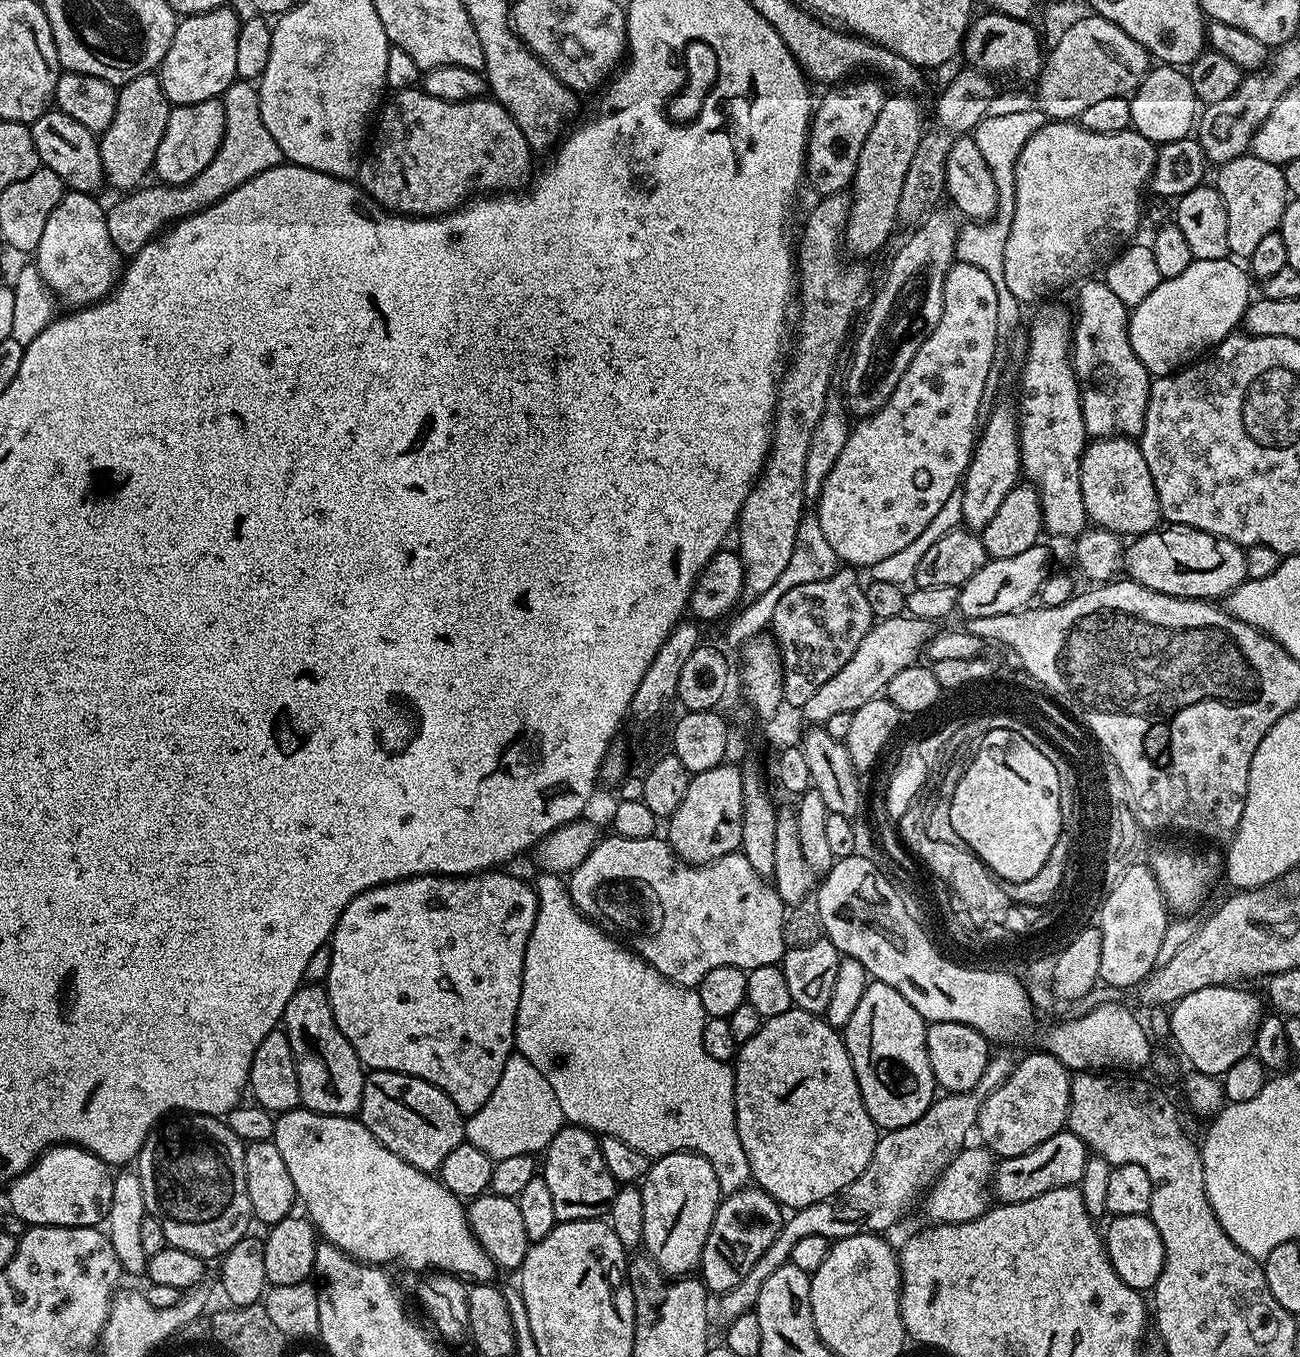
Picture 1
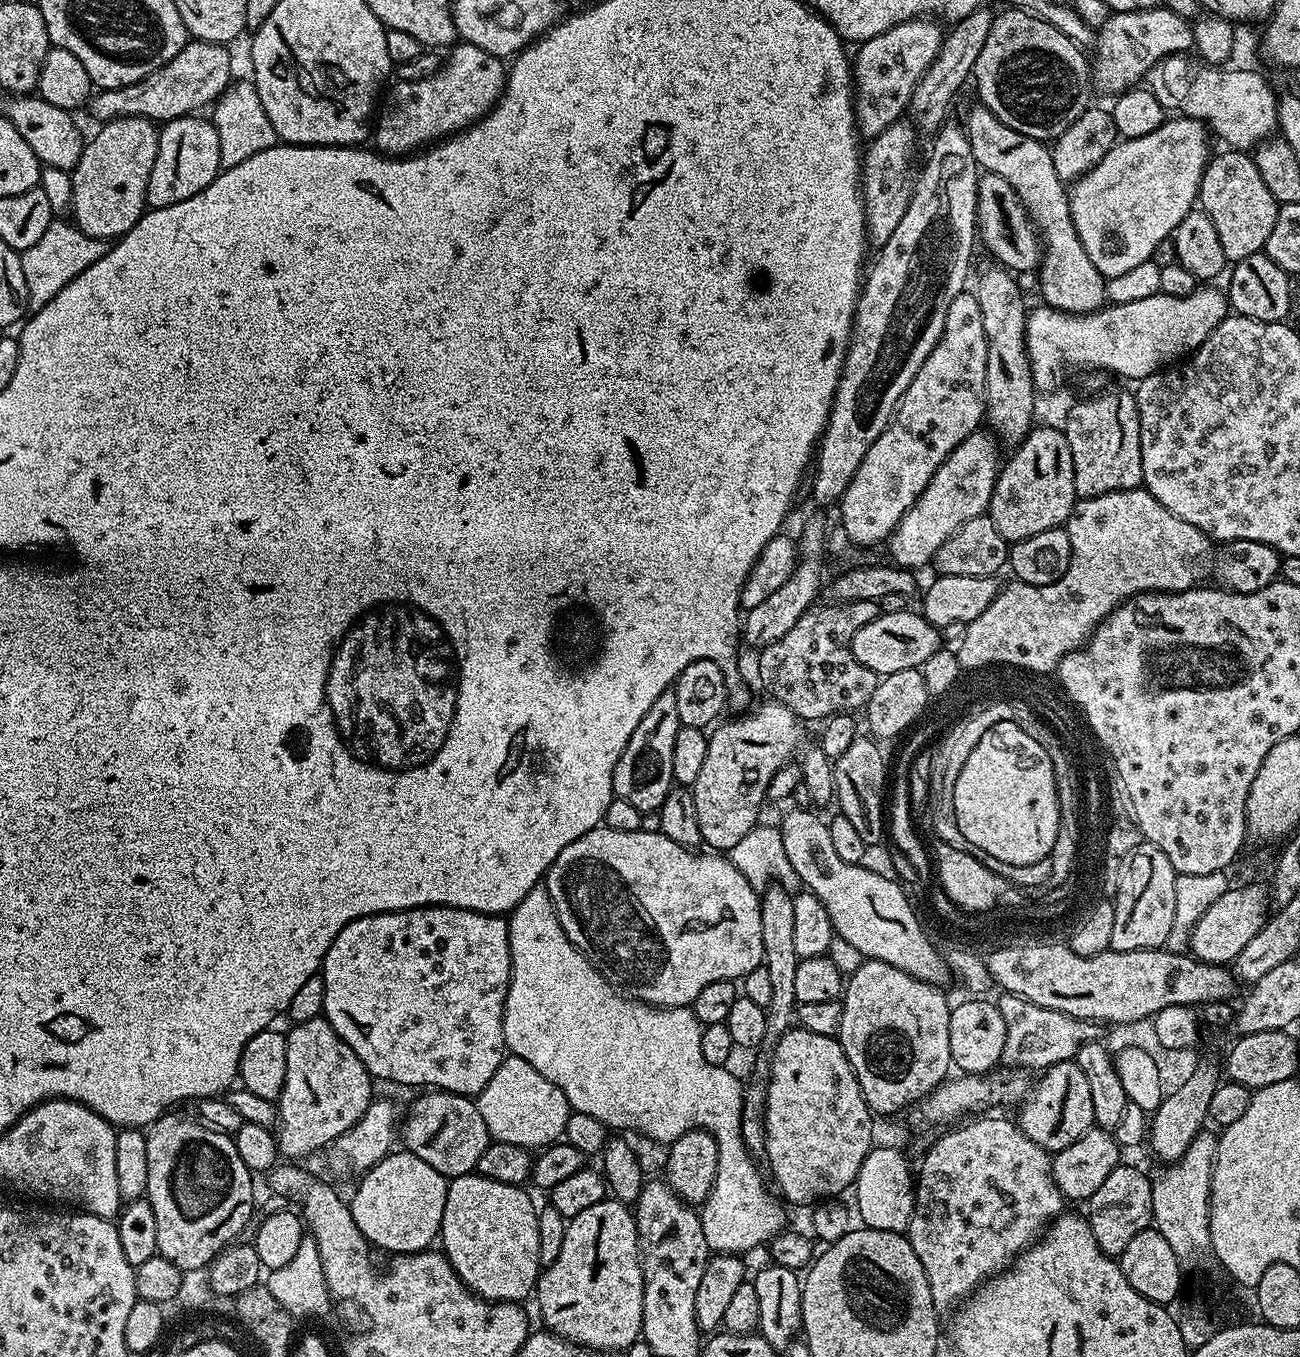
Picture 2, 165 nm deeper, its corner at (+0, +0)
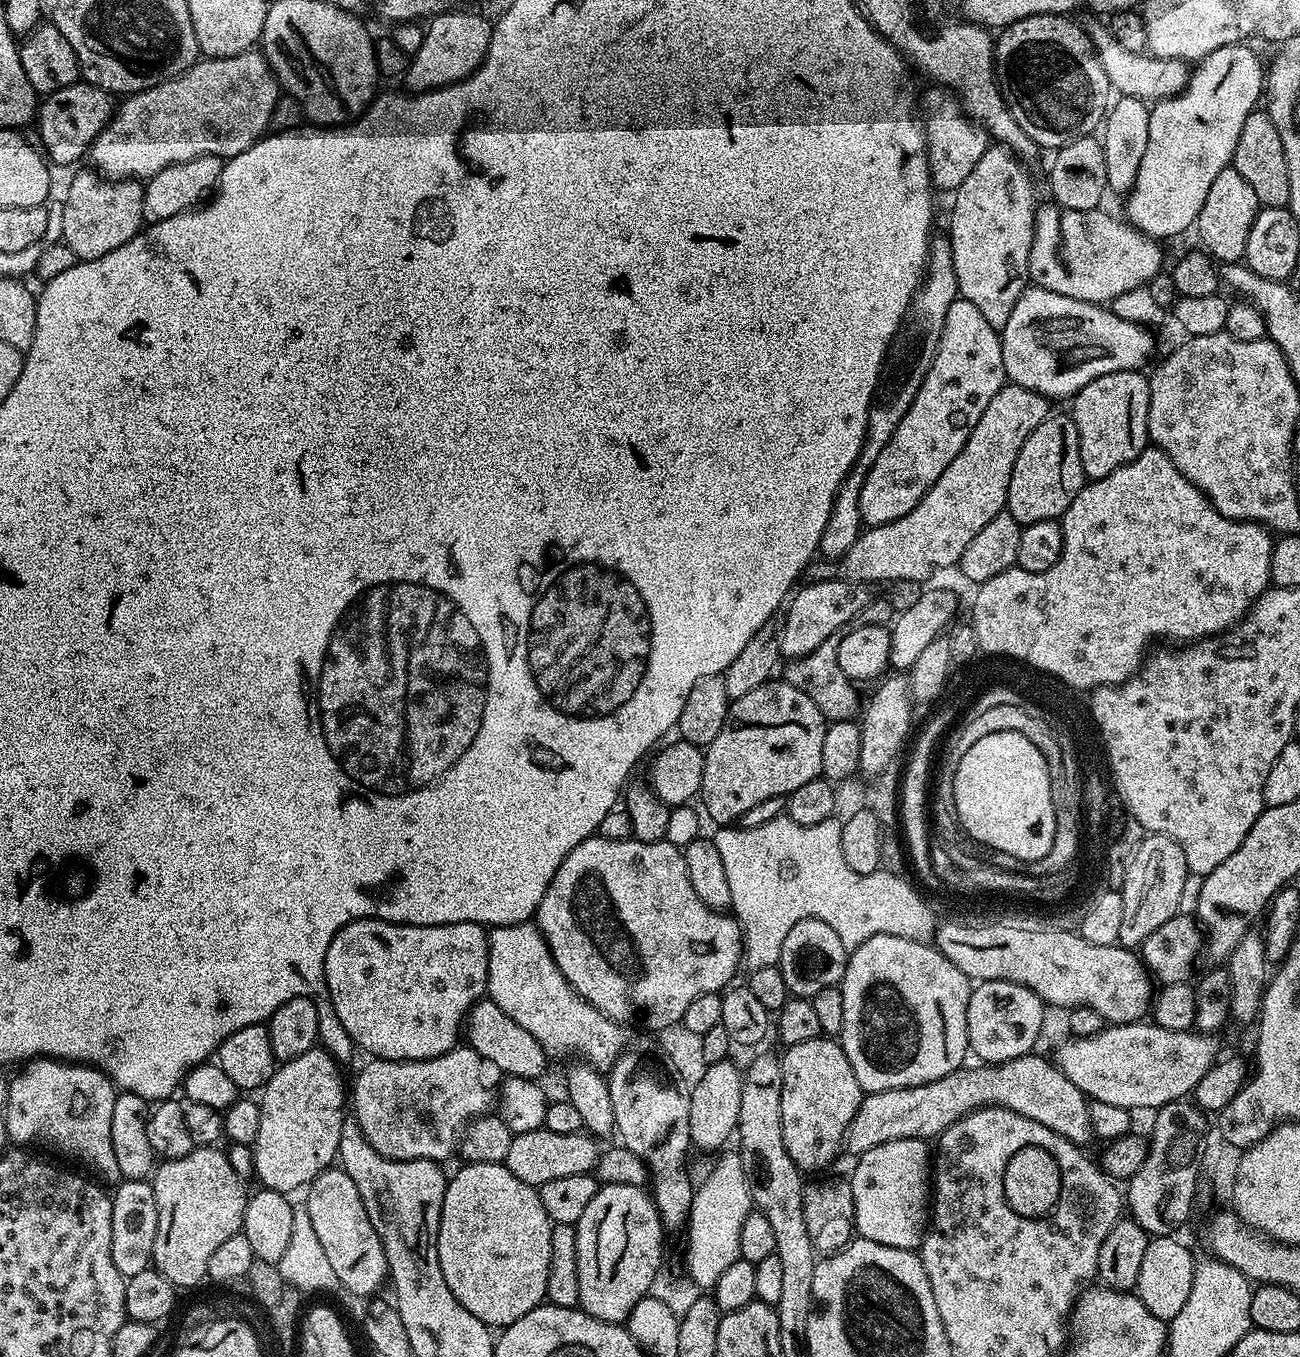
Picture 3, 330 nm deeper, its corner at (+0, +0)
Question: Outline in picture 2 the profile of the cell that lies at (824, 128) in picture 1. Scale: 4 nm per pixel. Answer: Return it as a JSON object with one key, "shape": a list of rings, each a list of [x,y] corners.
{"shape":[[[932,18],[907,20],[874,38],[863,41],[854,52],[854,107],[856,110],[856,130],[861,137],[871,138],[882,134],[895,120],[908,112],[918,82],[930,70],[934,58],[944,44],[945,29]]]}

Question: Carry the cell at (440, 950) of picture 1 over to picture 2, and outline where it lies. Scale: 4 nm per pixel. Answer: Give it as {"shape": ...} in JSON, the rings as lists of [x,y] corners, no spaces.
{"shape":[[[411,908],[401,912],[379,912],[373,916],[363,916],[354,922],[350,922],[336,935],[330,950],[324,956],[322,975],[324,977],[324,985],[326,986],[326,998],[324,999],[324,1010],[322,1013],[324,1019],[330,1022],[330,1026],[334,1026],[334,1030],[343,1038],[346,1046],[350,1046],[350,1050],[354,1050],[354,1054],[358,1054],[358,1058],[366,1066],[369,1076],[377,1081],[393,1080],[396,1084],[428,1084],[424,1086],[431,1086],[433,1089],[441,1092],[453,1092],[459,1096],[476,1098],[486,1084],[490,1082],[490,1078],[494,1077],[494,1072],[498,1070],[499,1064],[506,1057],[506,1049],[504,1047],[504,1003],[506,1002],[508,983],[510,982],[510,938],[508,937],[508,922],[504,916],[491,916],[485,912],[471,912],[461,908]]]}

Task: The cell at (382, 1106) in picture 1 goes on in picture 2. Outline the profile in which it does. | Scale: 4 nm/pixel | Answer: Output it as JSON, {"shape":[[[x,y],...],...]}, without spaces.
{"shape":[[[428,1090],[408,1108],[408,1117],[402,1120],[402,1144],[422,1162],[434,1166],[445,1178],[466,1176],[476,1172],[478,1158],[489,1146],[490,1137],[479,1113],[475,1099],[453,1092]]]}

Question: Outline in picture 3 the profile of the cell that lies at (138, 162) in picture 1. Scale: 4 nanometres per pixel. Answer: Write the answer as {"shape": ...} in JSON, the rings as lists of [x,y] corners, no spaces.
{"shape":[[[95,170],[80,172],[68,184],[68,193],[63,193],[63,227],[62,244],[73,252],[77,261],[102,258],[102,254],[110,254],[110,250],[118,250],[130,238],[134,238],[142,231],[145,223],[142,214],[142,202],[144,201],[144,184],[139,179],[109,180]]]}

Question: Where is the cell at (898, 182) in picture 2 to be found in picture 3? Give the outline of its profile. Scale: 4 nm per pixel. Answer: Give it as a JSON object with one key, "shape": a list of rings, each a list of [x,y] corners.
{"shape":[[[932,86],[928,93],[923,93],[922,108],[928,111],[923,117],[924,141],[928,143],[928,167],[932,170],[932,183],[947,194],[955,193],[962,182],[970,175],[970,170],[978,166],[978,158],[986,154],[990,146],[990,137],[983,128],[969,120],[962,111],[962,105],[949,89]]]}

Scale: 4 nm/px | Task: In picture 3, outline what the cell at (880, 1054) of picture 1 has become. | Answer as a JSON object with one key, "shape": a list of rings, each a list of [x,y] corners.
{"shape":[[[894,934],[866,938],[862,946],[851,949],[844,979],[838,987],[842,994],[842,1030],[838,1042],[846,1058],[850,1058],[854,1078],[858,1078],[865,1093],[929,1084],[957,1072],[967,1061],[964,1059],[969,1059],[966,1006],[974,984],[931,943],[914,942]]]}

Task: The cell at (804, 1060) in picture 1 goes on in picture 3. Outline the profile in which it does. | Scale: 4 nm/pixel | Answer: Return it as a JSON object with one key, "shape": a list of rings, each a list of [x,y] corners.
{"shape":[[[817,1038],[810,1042],[798,1042],[798,1046],[784,1048],[782,1059],[782,1138],[790,1158],[805,1173],[824,1168],[844,1148],[844,1135],[858,1110],[862,1089],[854,1078],[854,1066],[832,1038]]]}

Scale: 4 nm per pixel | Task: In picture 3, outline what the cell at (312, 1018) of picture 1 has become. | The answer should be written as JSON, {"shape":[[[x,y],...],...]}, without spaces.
{"shape":[[[317,1046],[306,1050],[306,1054],[298,1054],[298,1058],[283,1061],[259,1093],[262,1122],[258,1122],[258,1138],[251,1145],[251,1150],[255,1179],[261,1180],[267,1191],[293,1194],[300,1187],[301,1191],[337,1159],[346,1115],[344,1080],[340,1077],[340,1068],[341,1065],[325,1048]]]}

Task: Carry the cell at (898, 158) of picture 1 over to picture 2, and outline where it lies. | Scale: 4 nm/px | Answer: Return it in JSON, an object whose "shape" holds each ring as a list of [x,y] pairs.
{"shape":[[[985,6],[974,10],[947,29],[943,46],[934,58],[930,70],[926,70],[926,74],[918,82],[912,101],[908,104],[908,112],[916,115],[914,123],[921,133],[939,132],[940,125],[949,119],[948,107],[951,106],[952,99],[959,94],[960,87],[967,80],[969,83],[978,62],[978,54],[982,54],[982,46],[986,46],[986,38],[990,34],[990,26],[994,19],[994,12],[991,12],[990,8]]]}

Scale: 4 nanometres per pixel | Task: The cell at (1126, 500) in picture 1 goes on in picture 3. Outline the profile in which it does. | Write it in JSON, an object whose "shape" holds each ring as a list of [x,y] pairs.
{"shape":[[[1130,369],[1102,374],[1082,387],[1071,398],[1070,405],[1072,421],[1078,426],[1078,454],[1088,480],[1106,478],[1106,474],[1134,462],[1149,447],[1150,386],[1143,371]]]}

